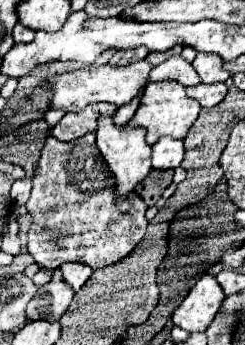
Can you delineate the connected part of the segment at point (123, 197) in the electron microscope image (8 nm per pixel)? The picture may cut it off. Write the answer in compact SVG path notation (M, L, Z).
M101 118L99 120L99 130L97 130L97 148L107 162L109 170L115 176L115 198L125 214L129 210L129 194L135 192L135 188L149 176L153 170L151 166L151 146L145 142L145 132L141 128L125 128L123 126L113 126L111 118Z

